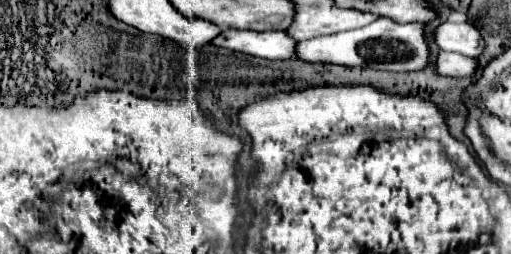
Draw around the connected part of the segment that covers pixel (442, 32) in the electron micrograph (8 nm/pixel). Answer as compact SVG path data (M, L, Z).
M443 22L433 30L435 44L445 52L459 52L477 58L483 52L483 38L469 22Z

